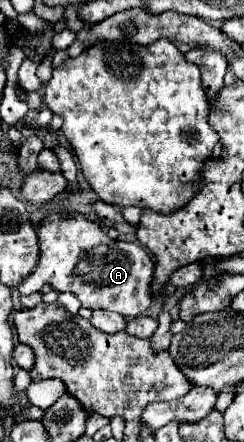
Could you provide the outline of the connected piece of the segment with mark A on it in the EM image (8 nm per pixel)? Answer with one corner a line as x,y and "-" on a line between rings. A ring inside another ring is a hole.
61,211
61,213
51,213
47,215
39,229
39,247
41,247
41,261
37,269
21,283
21,293
35,293
41,289
41,285
51,283
53,289
57,291
71,291
79,297
83,307
89,309
107,309
121,313
123,317
139,317
147,311
147,307
153,301
153,291
151,291
151,281
155,273
155,259
137,243
127,243
119,239
109,239
103,229
91,221
83,213
75,211

